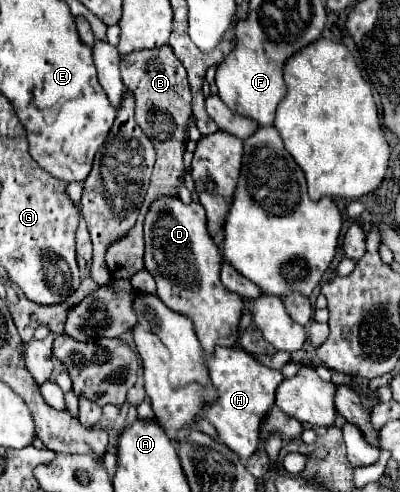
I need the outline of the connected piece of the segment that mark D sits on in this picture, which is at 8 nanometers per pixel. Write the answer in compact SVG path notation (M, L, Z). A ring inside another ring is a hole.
M178 196L156 198L144 220L144 240L144 266L156 280L160 300L194 322L204 352L212 354L216 344L234 346L236 326L242 316L242 296L226 290L220 282L222 254L208 232L206 212L200 202L184 204Z

